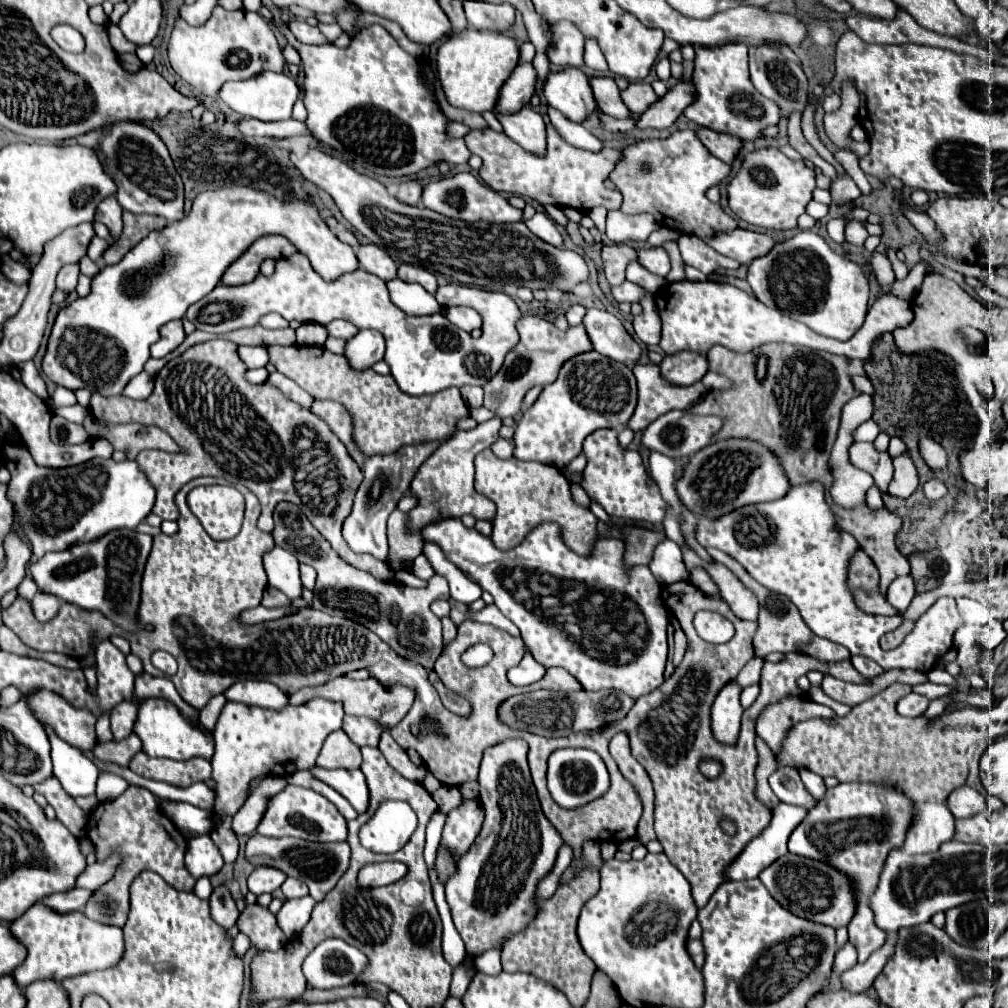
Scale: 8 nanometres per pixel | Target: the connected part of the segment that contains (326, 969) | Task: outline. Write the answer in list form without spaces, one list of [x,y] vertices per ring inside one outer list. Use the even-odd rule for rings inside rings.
[[[341,938],[323,940],[303,962],[303,974],[313,988],[337,988],[353,984],[367,958]]]

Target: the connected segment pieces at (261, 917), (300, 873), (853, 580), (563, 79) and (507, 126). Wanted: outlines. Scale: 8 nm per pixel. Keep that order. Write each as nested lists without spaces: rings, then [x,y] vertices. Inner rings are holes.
[[[259,904],[247,906],[241,912],[241,916],[237,918],[237,928],[245,936],[249,936],[251,946],[259,952],[275,952],[285,944],[285,936],[277,926],[275,916]]]
[[[255,834],[249,838],[245,846],[245,860],[253,864],[255,868],[259,866],[269,866],[285,872],[291,878],[303,880],[315,902],[323,902],[325,896],[335,888],[337,880],[343,876],[349,864],[349,844],[315,844],[307,842],[301,838],[267,838],[261,834]]]
[[[855,552],[847,568],[847,586],[855,604],[867,614],[895,614],[895,608],[879,594],[879,572],[865,552]]]
[[[563,68],[547,76],[543,94],[547,104],[563,112],[571,122],[583,122],[595,112],[595,98],[589,78],[579,68]]]
[[[525,106],[519,112],[509,116],[499,116],[497,120],[501,122],[503,132],[521,148],[533,152],[535,156],[547,154],[547,132],[541,114]]]

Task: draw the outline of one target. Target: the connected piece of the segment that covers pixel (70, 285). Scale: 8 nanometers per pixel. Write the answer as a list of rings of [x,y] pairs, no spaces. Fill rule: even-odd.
[[[69,264],[63,266],[57,274],[57,290],[71,292],[77,286],[77,276],[79,276],[79,264]]]

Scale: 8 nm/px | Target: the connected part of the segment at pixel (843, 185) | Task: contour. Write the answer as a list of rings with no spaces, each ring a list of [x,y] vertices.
[[[837,176],[837,182],[831,186],[831,196],[835,204],[847,204],[861,196],[861,190],[849,176]]]

